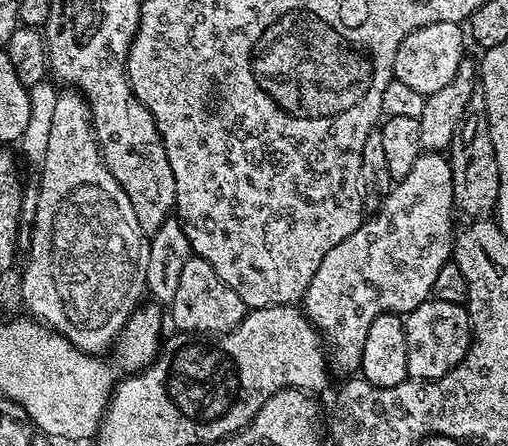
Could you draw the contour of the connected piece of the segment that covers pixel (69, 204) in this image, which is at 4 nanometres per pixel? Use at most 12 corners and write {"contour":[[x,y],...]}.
{"contour":[[58,91],[39,169],[28,315],[114,347],[150,237],[89,105]]}

